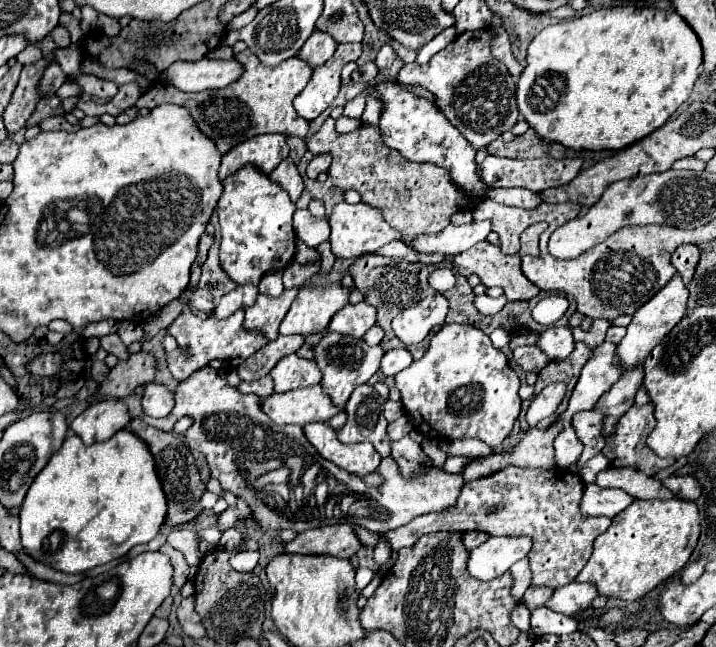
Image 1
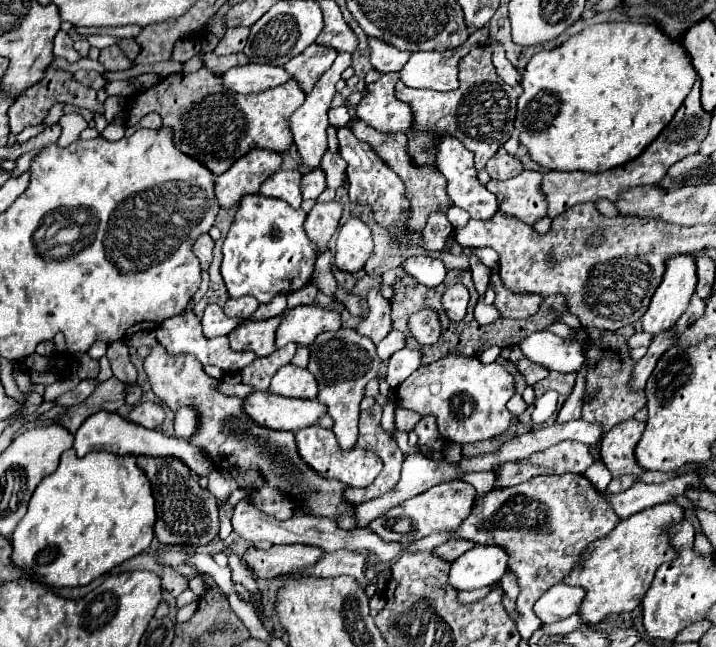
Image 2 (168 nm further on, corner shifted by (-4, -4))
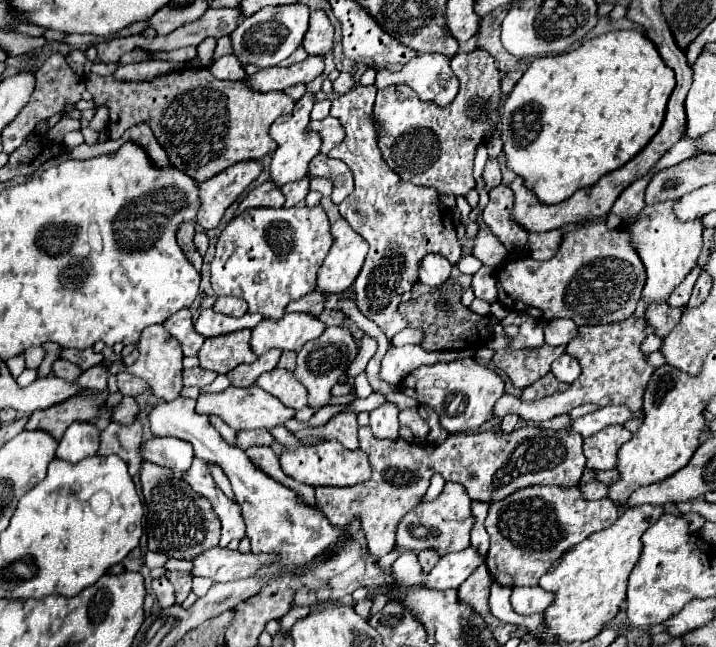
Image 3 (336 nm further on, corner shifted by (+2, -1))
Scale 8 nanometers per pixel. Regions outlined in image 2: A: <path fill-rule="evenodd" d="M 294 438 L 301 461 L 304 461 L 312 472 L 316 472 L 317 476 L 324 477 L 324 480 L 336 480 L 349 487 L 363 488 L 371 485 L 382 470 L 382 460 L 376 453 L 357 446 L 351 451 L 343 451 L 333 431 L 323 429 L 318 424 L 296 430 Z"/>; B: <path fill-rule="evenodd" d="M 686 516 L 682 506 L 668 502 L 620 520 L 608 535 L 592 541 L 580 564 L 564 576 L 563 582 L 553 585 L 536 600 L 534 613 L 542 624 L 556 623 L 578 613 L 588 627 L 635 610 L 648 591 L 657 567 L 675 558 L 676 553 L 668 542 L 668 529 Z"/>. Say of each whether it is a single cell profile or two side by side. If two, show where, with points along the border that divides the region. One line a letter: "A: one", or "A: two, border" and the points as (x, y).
A: one
B: two, border (563, 582), (568, 585), (578, 586), (584, 592), (583, 598), (576, 610), (577, 612)

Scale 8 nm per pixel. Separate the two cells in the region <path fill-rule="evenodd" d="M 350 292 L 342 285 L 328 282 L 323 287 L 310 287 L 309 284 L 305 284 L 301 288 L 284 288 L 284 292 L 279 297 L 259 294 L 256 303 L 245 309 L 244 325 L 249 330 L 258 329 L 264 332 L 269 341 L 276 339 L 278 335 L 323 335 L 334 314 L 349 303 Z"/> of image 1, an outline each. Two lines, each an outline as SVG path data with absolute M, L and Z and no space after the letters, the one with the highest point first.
M329 282L323 287L310 287L309 284L305 284L299 288L288 313L284 316L284 320L280 324L279 335L299 334L300 336L308 336L311 334L325 334L334 314L349 303L350 292L348 288L342 285L334 285L334 283Z
M284 288L279 297L259 294L256 303L245 309L244 325L247 329L258 329L264 332L269 341L279 335L280 324L288 313L292 302L297 296L299 288Z

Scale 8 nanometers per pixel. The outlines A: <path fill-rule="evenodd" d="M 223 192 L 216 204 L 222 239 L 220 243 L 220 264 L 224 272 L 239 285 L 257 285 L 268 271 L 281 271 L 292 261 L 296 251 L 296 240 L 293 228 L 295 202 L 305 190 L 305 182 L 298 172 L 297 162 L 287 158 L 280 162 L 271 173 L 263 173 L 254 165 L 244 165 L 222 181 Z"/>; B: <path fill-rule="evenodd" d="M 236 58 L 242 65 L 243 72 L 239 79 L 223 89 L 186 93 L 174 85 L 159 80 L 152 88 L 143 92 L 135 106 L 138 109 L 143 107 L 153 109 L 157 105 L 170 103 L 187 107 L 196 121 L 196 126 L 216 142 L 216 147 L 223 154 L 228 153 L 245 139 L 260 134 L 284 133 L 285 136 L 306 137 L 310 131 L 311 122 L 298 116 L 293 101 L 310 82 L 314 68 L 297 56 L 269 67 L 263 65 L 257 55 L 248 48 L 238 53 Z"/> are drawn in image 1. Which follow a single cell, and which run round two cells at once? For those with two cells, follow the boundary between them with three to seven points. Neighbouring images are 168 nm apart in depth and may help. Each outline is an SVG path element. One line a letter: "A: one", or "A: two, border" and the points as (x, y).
A: two, border (269, 174), (268, 176), (287, 193), (294, 203)
B: one

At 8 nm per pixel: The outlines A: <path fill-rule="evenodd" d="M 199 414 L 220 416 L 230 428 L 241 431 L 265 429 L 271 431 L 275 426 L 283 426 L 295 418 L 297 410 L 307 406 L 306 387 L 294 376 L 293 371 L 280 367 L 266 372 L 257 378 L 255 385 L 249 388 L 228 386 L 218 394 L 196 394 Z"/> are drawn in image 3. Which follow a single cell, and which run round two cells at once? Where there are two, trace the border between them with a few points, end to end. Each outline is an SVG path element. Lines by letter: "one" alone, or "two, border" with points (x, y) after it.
A: two, border (255, 385), (277, 397), (295, 411)

